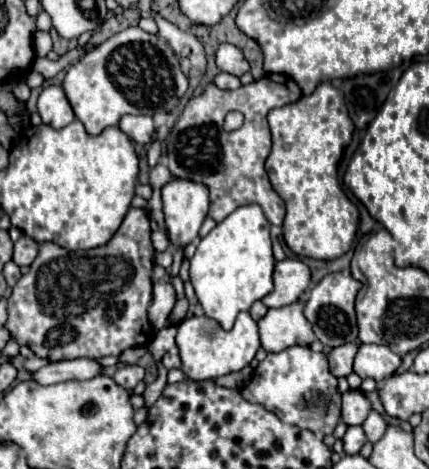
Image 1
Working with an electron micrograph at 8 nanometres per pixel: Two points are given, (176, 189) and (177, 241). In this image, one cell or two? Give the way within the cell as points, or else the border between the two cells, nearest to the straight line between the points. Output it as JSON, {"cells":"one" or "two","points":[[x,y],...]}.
{"cells":"one","points":[[179,222],[174,238]]}

